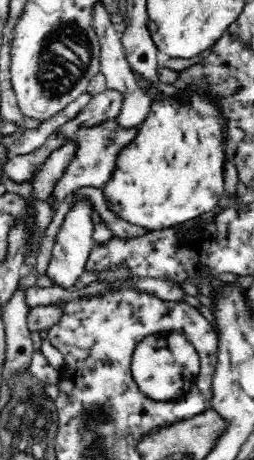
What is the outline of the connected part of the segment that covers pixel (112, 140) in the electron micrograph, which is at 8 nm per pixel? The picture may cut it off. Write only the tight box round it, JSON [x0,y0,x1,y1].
[51,118,138,205]

